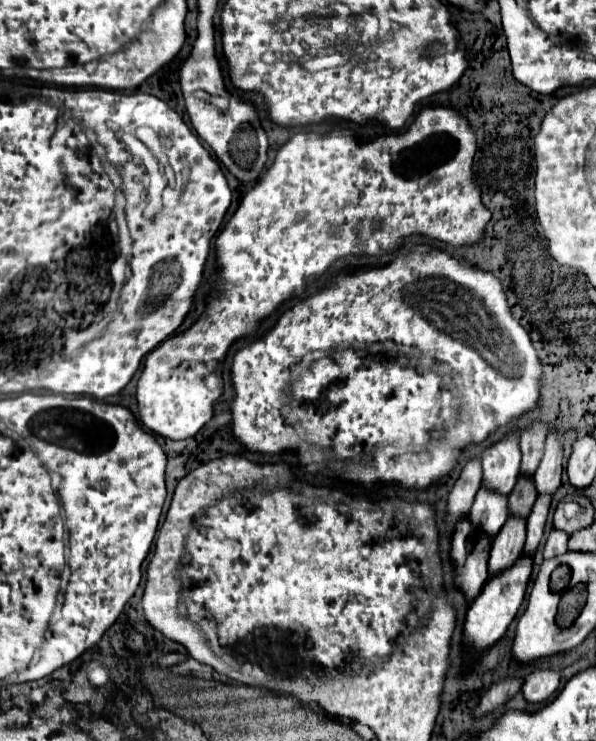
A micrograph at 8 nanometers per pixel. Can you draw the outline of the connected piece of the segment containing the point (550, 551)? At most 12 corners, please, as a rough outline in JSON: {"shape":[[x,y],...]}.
{"shape":[[552,529],[544,547],[544,559],[568,549],[568,535]]}

